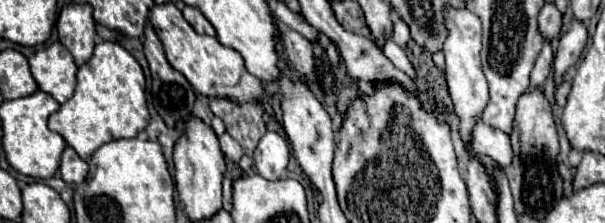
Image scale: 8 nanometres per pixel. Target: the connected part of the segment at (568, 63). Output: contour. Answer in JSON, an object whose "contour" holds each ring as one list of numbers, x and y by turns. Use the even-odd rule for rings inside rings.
{"contour":[[574,20,572,30,566,32,560,38,560,46,558,46,558,52,556,52,554,64,552,64,552,68,554,68,554,84,556,86,562,84,564,72,578,62,584,46,586,46,586,38,588,38,586,26,582,22,578,22,578,20]]}

